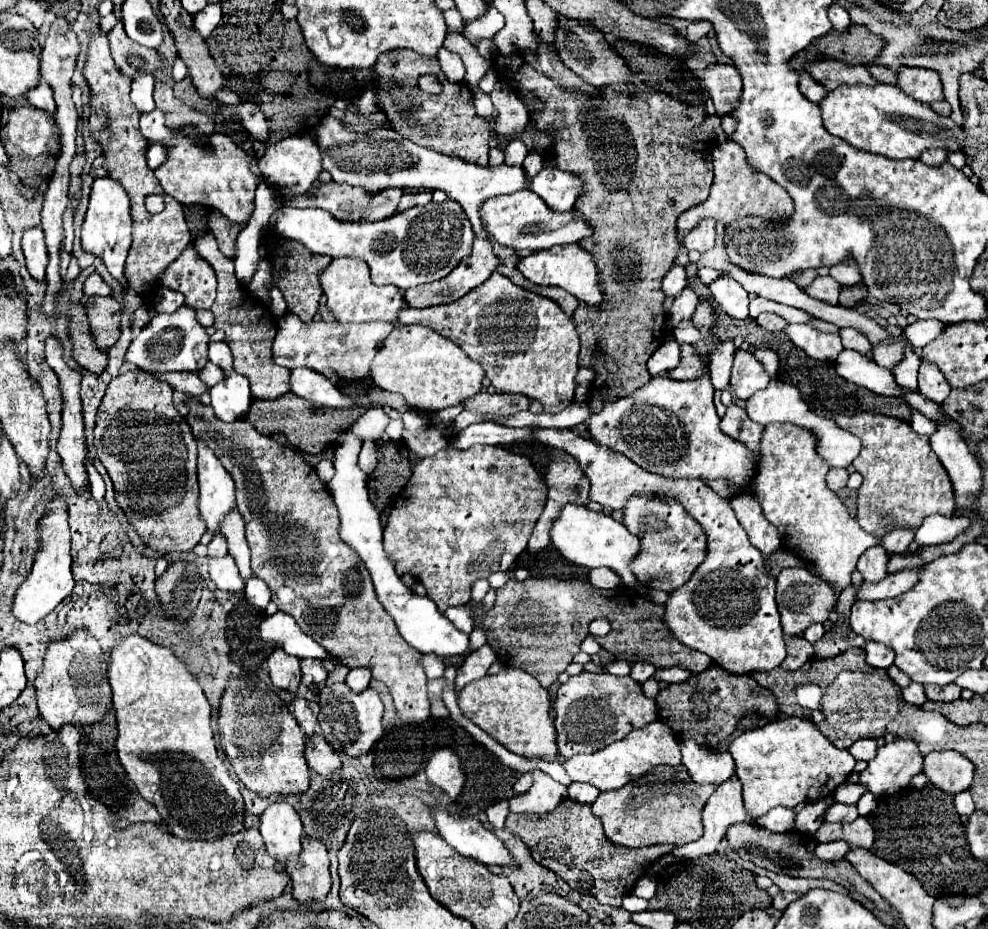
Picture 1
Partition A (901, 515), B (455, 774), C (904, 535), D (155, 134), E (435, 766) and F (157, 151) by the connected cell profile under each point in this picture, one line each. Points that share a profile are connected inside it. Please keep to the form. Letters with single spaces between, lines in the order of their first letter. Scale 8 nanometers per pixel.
A
B E
C
D
F

